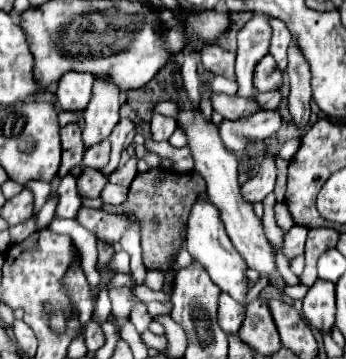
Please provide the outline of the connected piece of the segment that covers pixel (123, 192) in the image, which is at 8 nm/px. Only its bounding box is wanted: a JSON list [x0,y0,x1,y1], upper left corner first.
[101,184,127,206]

